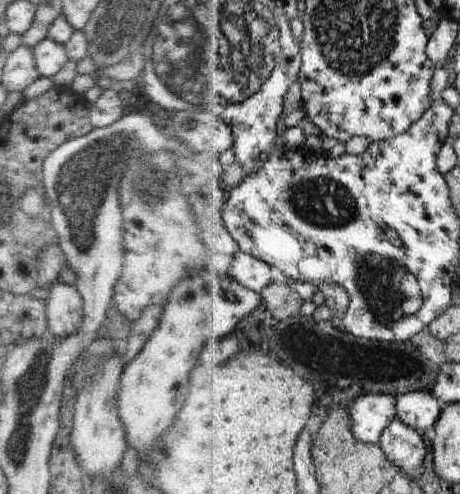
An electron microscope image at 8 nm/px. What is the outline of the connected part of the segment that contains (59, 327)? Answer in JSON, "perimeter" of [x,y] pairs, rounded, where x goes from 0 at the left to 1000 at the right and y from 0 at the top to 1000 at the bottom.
{"perimeter":[[[126,567],[113,575],[104,587],[109,595],[96,607],[100,613],[102,658],[109,674],[126,684],[143,684],[157,676],[165,676],[174,668],[180,650],[180,605],[174,591],[163,579],[130,573]]]}

